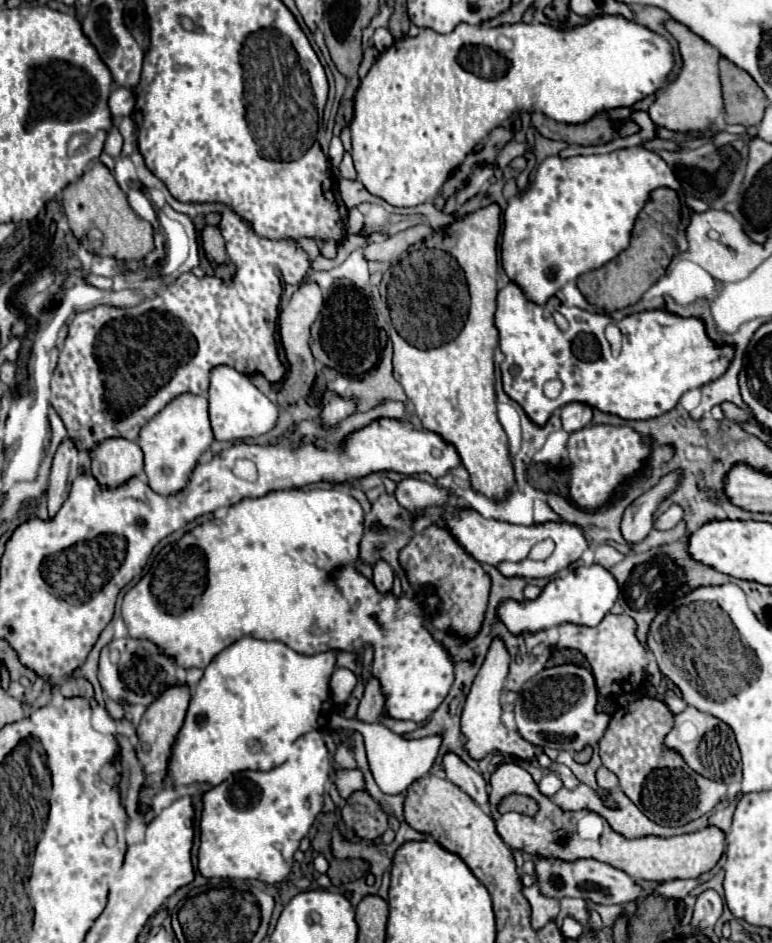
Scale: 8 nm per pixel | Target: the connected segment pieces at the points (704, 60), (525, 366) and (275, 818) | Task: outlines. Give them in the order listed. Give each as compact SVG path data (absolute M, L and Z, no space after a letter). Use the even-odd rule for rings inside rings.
M668 19L664 27L678 41L678 49L682 55L682 69L676 75L674 83L664 93L660 93L650 105L648 109L650 119L656 125L672 129L672 131L682 131L682 133L706 131L716 125L716 119L722 113L722 91L720 91L720 77L718 77L720 51L714 49L696 33L692 33L686 25L674 19Z
M508 283L498 293L496 309L496 329L500 333L500 351L504 353L500 371L506 395L518 401L538 425L546 423L554 409L574 401L628 421L654 419L674 409L688 389L718 379L734 357L732 347L714 347L700 319L682 319L664 309L642 311L616 321L624 341L620 355L614 357L604 337L604 329L610 323L614 319L606 313L568 307L558 297L550 297L544 305L532 303L516 283ZM554 311L562 313L570 323L566 331L556 325ZM550 379L564 383L556 399L548 399L542 391Z
M308 731L306 735L302 735L296 743L294 743L294 753L292 757L280 765L280 769L270 769L270 771L240 771L234 773L230 779L222 781L220 785L212 787L210 791L206 791L202 795L202 817L200 817L200 847L198 847L198 871L202 877L206 879L258 879L264 883L280 883L282 879L286 879L292 871L292 863L294 863L294 853L298 851L298 845L302 841L302 837L308 835L316 815L322 811L324 805L324 787L328 781L328 773L330 773L330 755L328 749L320 737L320 731Z

